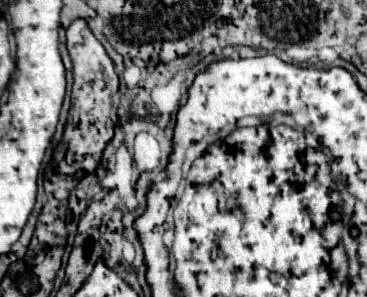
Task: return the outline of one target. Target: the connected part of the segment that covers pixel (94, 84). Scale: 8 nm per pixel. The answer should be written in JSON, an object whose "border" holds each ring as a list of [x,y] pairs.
{"border":[[[76,19],[68,27],[66,37],[68,37],[68,51],[70,51],[72,71],[74,71],[72,107],[70,107],[62,143],[54,155],[102,155],[106,145],[114,137],[114,125],[118,121],[112,95],[118,93],[120,79],[110,55],[90,31],[86,19]]]}

